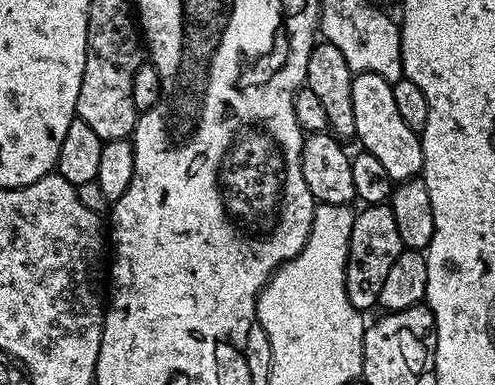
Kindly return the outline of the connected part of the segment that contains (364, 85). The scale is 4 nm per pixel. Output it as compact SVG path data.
M361 72L353 81L353 125L355 139L364 151L373 153L377 161L389 172L393 181L414 179L423 174L423 140L420 132L409 129L401 112L397 110L397 100L393 97L392 82L375 72Z

